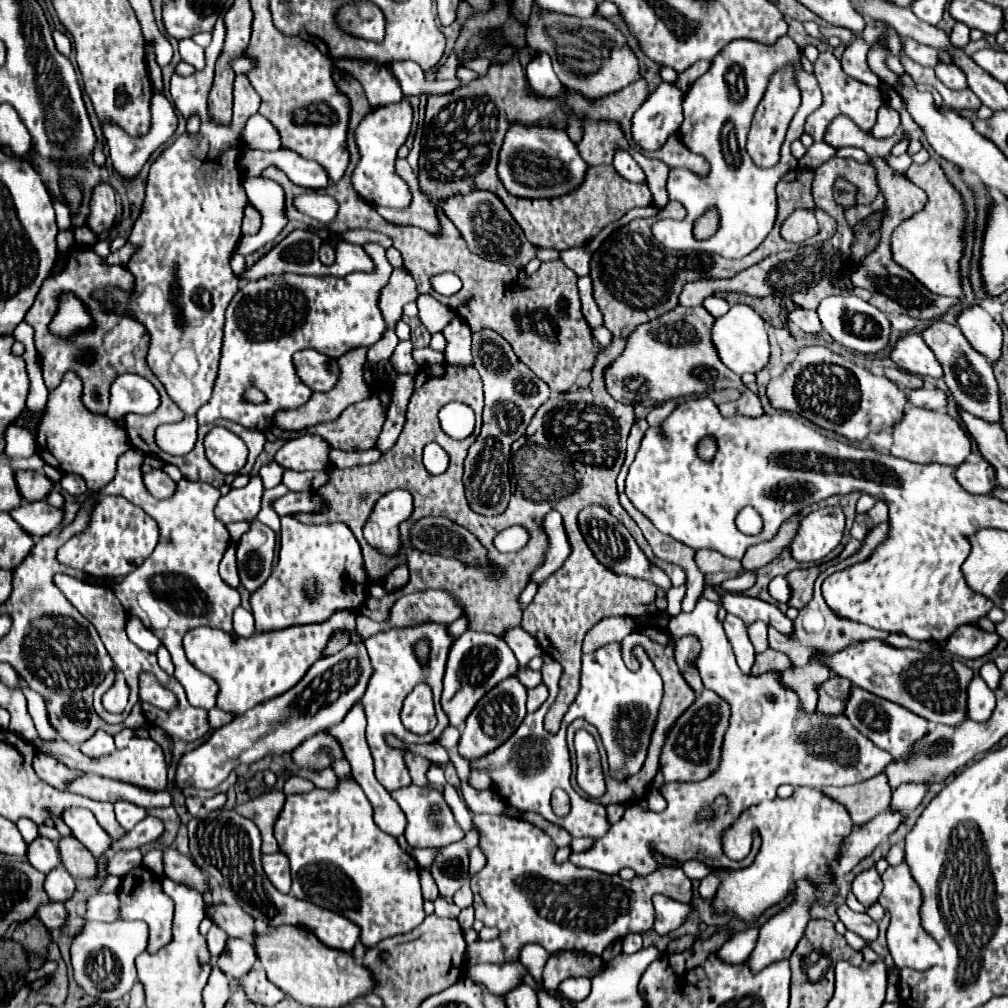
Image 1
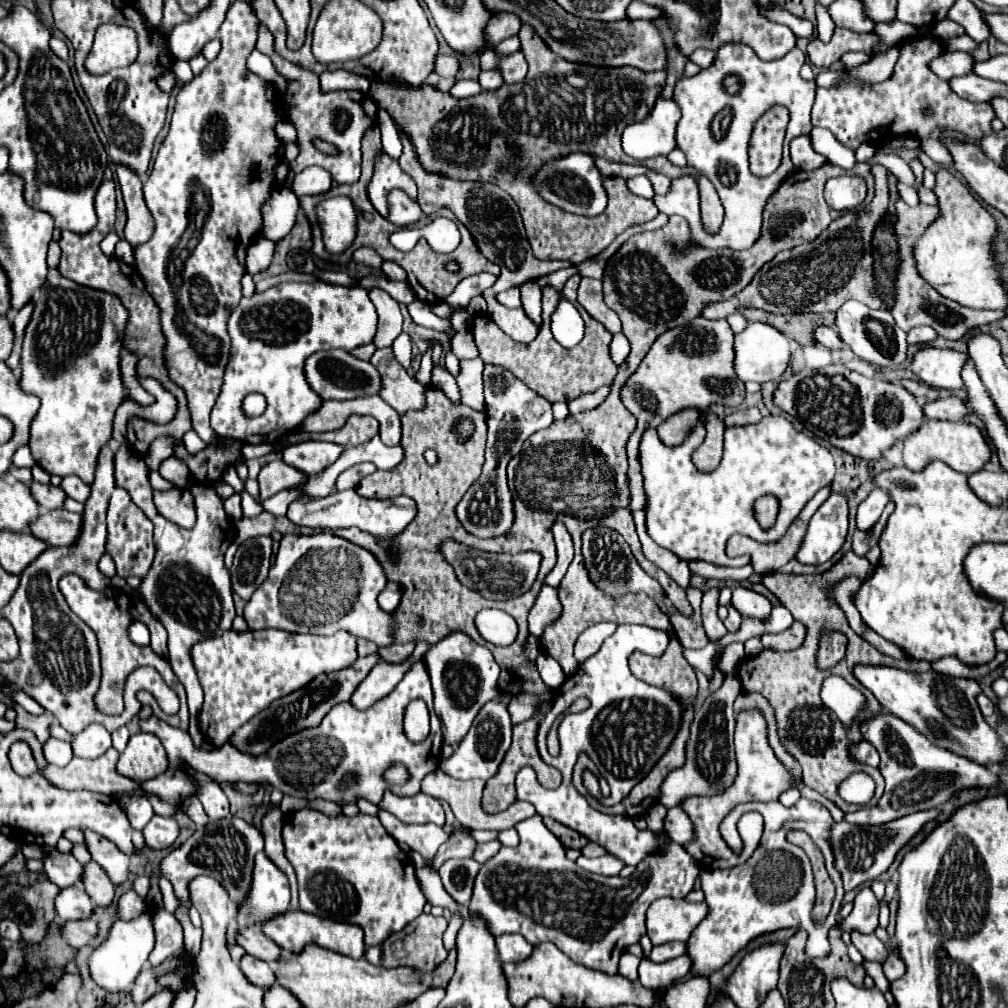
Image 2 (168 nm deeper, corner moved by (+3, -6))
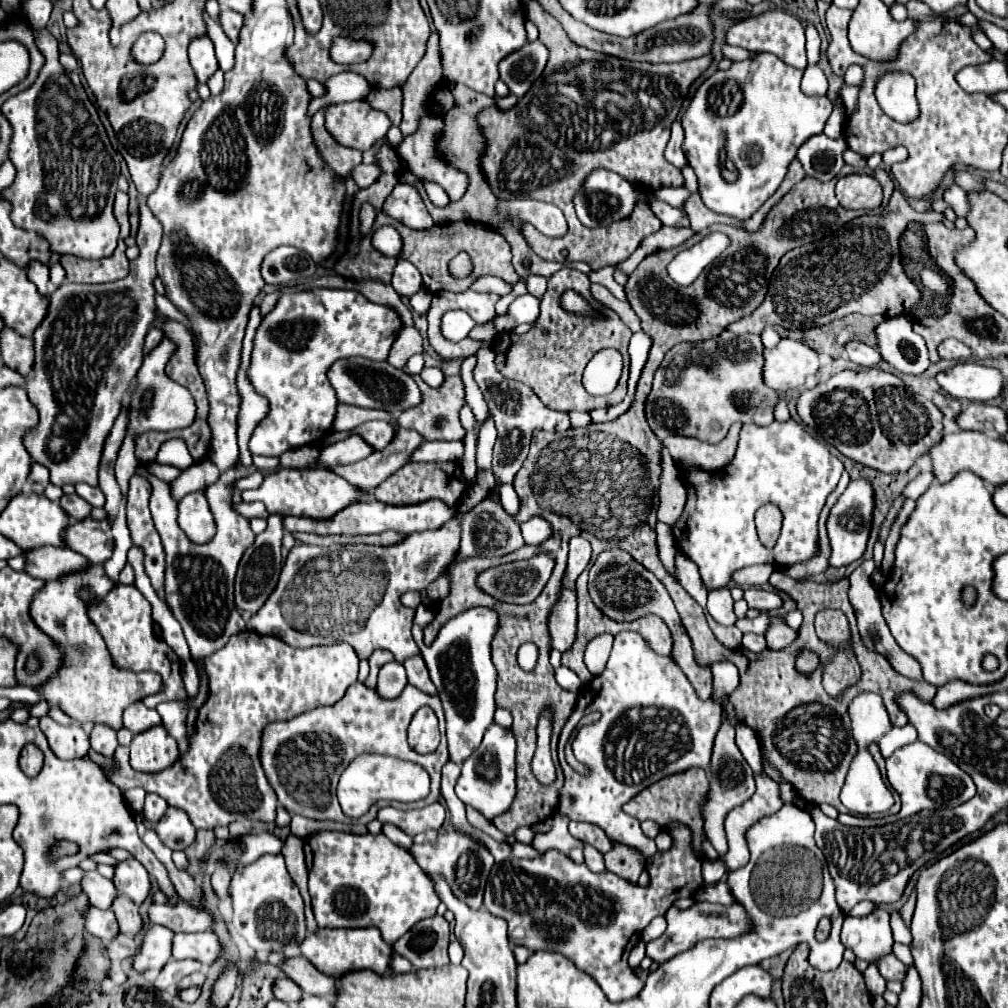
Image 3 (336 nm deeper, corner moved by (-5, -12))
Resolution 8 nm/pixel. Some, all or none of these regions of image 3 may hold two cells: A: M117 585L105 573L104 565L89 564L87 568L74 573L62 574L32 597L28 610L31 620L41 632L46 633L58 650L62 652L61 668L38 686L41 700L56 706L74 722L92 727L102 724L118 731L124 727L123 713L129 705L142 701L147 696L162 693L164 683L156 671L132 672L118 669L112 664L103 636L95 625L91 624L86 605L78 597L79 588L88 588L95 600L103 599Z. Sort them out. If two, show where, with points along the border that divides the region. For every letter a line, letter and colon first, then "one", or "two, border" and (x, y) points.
A: one

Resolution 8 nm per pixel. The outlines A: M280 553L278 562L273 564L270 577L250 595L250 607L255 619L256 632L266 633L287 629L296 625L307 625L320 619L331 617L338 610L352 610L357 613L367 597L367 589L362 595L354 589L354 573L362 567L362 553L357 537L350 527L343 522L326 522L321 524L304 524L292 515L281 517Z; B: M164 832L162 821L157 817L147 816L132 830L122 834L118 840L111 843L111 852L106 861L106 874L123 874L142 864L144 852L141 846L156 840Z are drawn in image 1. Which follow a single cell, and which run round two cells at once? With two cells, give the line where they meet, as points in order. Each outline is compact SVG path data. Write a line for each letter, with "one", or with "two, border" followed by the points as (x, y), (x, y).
A: one
B: two, border (140, 848), (118, 850), (110, 854)

